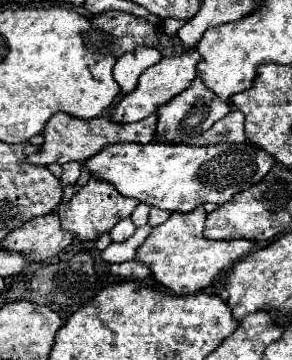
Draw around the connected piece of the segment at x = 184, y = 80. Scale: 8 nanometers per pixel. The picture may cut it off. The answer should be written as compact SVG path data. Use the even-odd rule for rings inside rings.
M188 49L188 51L182 51L182 53L174 51L166 57L162 57L156 65L148 67L140 75L136 89L120 99L120 103L116 105L114 115L110 119L116 121L116 123L134 123L134 121L140 121L140 119L152 115L162 103L170 101L174 95L178 95L180 91L184 91L192 83L192 79L196 77L196 63L198 61L200 61L200 55L198 55L196 49Z

